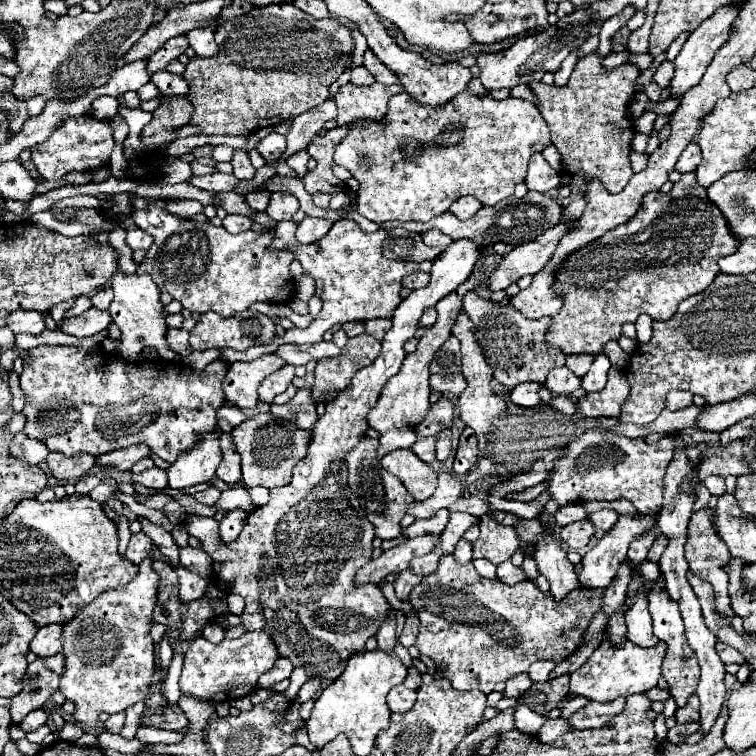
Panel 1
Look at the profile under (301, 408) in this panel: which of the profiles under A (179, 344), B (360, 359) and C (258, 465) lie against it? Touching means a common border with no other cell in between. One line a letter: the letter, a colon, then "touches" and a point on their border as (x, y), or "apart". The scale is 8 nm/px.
A: apart
B: touches (312, 396)
C: touches (290, 421)

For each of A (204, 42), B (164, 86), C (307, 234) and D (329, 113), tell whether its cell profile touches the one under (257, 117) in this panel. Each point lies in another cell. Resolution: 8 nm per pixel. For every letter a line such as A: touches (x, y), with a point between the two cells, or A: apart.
A: touches (216, 45)
B: touches (188, 83)
C: apart
D: touches (311, 109)

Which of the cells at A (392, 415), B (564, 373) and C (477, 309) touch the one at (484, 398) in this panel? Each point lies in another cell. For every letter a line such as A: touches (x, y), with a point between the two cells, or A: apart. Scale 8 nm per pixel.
A: touches (454, 322)
B: apart
C: touches (478, 341)

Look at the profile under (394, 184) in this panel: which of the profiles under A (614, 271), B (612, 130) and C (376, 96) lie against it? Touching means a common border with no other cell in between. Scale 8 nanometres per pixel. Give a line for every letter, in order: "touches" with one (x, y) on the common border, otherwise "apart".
A: apart
B: touches (546, 124)
C: touches (381, 117)

